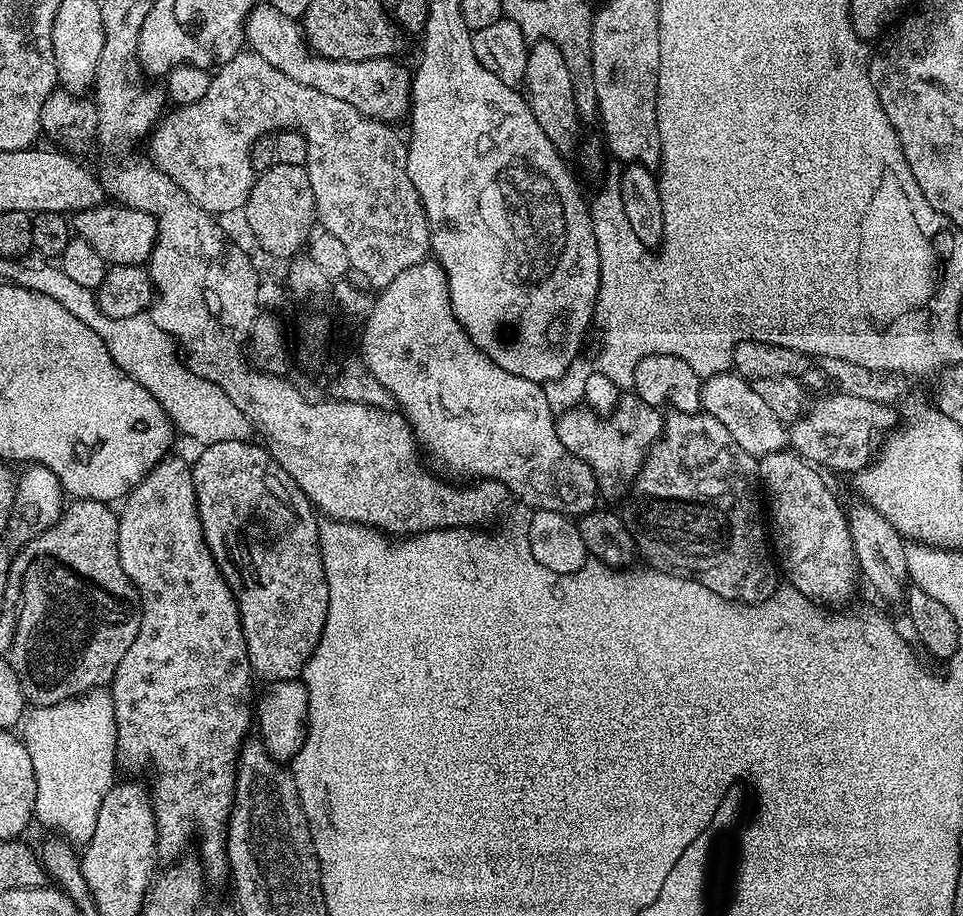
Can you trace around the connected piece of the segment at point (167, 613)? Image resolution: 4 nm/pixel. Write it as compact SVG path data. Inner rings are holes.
M169 454L159 460L146 474L144 481L133 488L122 501L118 512L118 562L122 562L122 570L140 594L140 625L134 642L130 642L130 650L126 650L122 660L118 662L116 672L112 675L110 695L116 719L116 762L121 769L128 772L140 772L143 768L152 767L152 784L150 783L150 799L152 811L156 813L156 846L161 853L172 856L192 836L192 828L200 839L199 863L202 865L207 879L229 879L228 871L228 819L232 813L234 802L234 786L236 785L236 759L240 757L244 734L254 720L254 708L250 701L252 696L252 680L254 673L250 666L250 658L244 641L244 627L240 621L240 608L236 605L236 597L232 595L232 587L224 580L216 559L204 541L204 531L196 505L194 482L189 461L180 456Z

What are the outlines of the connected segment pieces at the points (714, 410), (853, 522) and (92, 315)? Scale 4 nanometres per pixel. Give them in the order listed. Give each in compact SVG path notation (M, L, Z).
M733 371L706 376L700 387L700 404L701 409L717 418L738 446L751 456L759 458L766 454L781 452L787 447L785 423L770 410L770 406L759 397L751 383Z
M863 502L855 503L847 505L846 515L859 575L868 579L869 586L882 599L903 601L910 582L906 566L905 539L890 522L886 522L886 518L882 518L882 514L878 514L878 510Z
M44 262L41 268L24 268L17 276L15 283L22 288L33 288L38 294L46 294L46 298L54 298L58 306L70 310L74 318L86 322L98 338L106 346L106 350L114 358L114 362L130 378L134 378L166 410L172 419L172 427L177 433L197 440L197 445L213 444L223 440L248 440L250 425L247 418L226 398L226 393L214 382L194 374L178 355L178 345L171 336L166 334L147 315L131 316L130 318L110 318L103 316L98 307L97 297L93 289L83 288L74 282L55 263Z

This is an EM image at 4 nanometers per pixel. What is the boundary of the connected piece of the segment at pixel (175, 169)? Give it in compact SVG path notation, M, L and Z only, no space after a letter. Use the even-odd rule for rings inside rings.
M242 50L215 69L206 94L198 102L173 107L152 129L147 141L151 163L186 190L204 212L239 213L256 177L251 168L251 146L256 138L270 133L267 128L260 128L260 112L248 112L248 92L260 92L260 88L268 92L268 84L272 84L272 92L280 100L276 84L284 84L286 77L257 52Z

